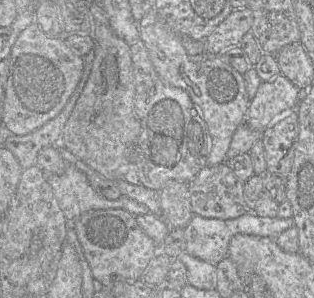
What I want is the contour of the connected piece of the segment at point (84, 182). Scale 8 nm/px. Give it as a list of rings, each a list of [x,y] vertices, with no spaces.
[[[68,166],[64,174],[45,173],[58,205],[69,222],[76,221],[90,210],[122,209],[134,216],[150,214],[149,209],[126,197],[108,200],[97,193],[87,177],[74,166]]]

